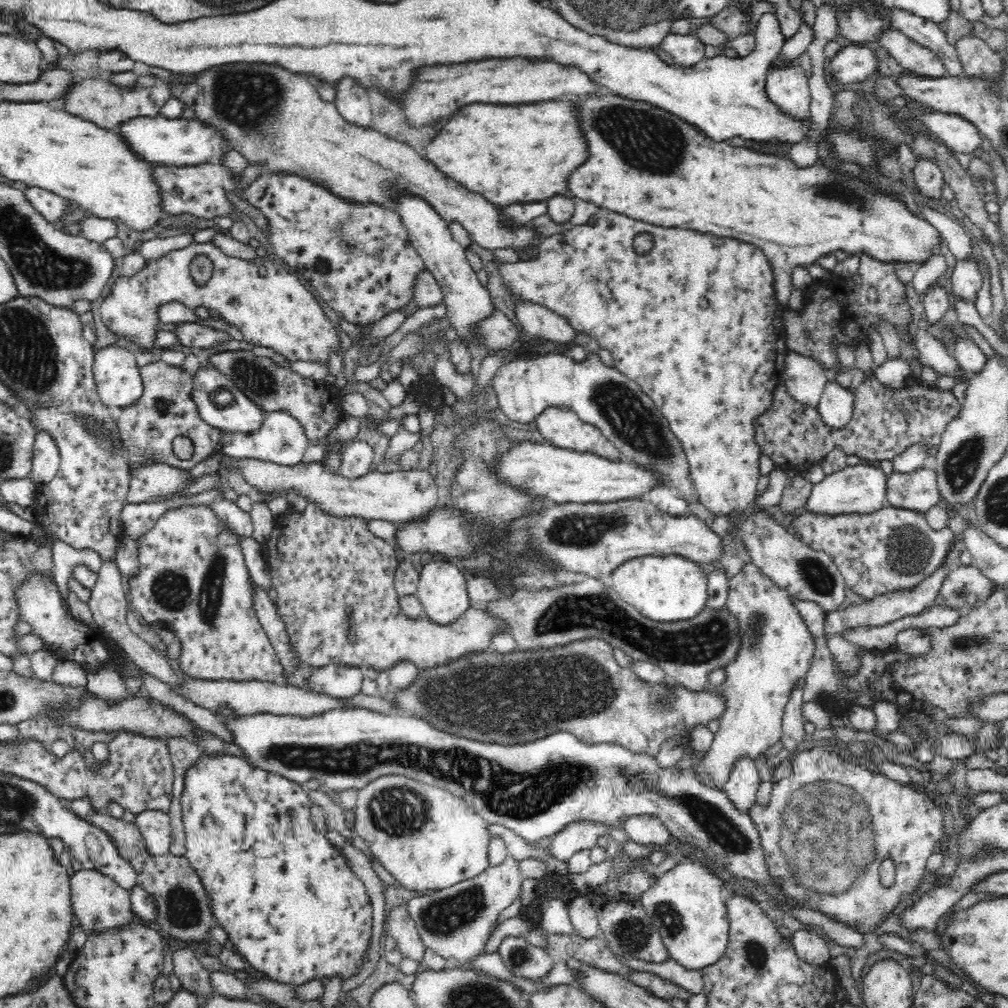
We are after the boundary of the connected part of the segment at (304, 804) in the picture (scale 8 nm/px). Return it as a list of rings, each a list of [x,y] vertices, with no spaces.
[[[222,751],[202,753],[201,757],[186,770],[181,796],[186,847],[184,855],[200,875],[204,888],[210,895],[210,905],[212,905],[216,922],[229,935],[229,945],[246,959],[248,968],[258,970],[278,982],[296,984],[297,986],[310,982],[314,977],[323,976],[329,980],[339,976],[342,980],[346,980],[354,974],[358,974],[358,968],[362,965],[364,955],[371,943],[373,927],[373,906],[367,888],[349,867],[340,849],[330,843],[324,834],[314,832],[314,826],[310,820],[312,805],[308,798],[308,792],[303,789],[302,784],[278,773],[268,772],[266,769],[248,764],[243,757],[232,755],[232,753],[222,753]]]

